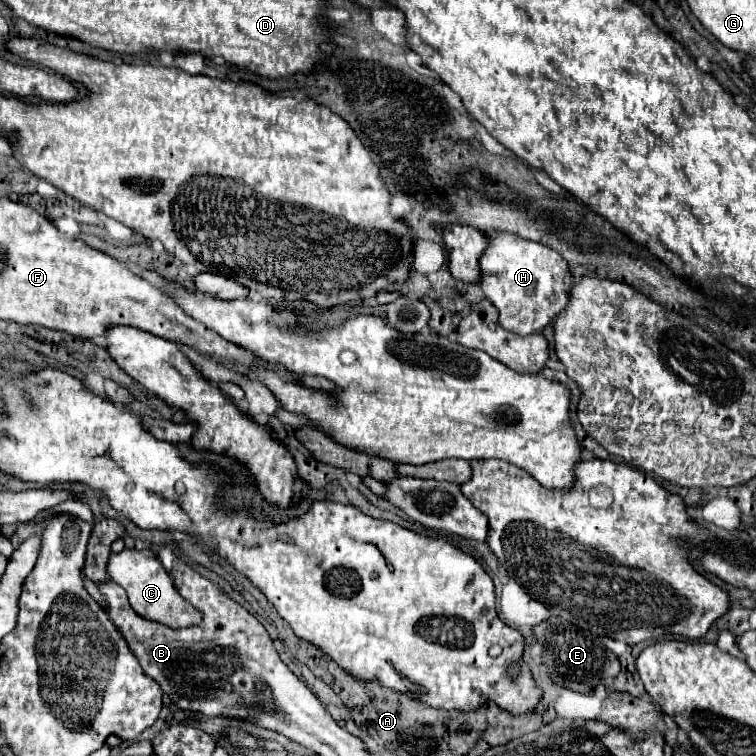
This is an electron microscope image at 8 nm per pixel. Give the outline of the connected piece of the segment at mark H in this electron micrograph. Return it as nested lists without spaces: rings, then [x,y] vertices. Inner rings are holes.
[[[499,232],[489,236],[489,248],[481,256],[483,280],[479,282],[485,298],[499,310],[499,322],[505,330],[527,336],[543,332],[543,328],[569,304],[573,276],[567,262],[553,248],[521,238],[517,234]]]

